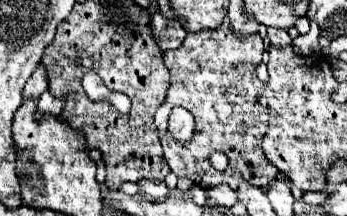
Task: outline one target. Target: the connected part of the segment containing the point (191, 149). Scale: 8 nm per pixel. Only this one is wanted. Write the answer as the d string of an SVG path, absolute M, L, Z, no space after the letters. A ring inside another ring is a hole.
M225 19L221 23L221 27L217 27L217 29L207 29L207 31L199 31L199 33L187 33L187 37L183 39L179 49L163 53L163 63L171 73L171 87L169 87L171 91L169 91L169 99L155 113L155 127L161 145L163 145L165 161L169 163L171 171L177 177L187 177L187 179L191 179L195 185L199 185L203 189L209 189L211 185L217 185L217 183L227 183L227 185L231 185L231 189L237 189L237 185L241 181L251 181L253 185L257 185L261 189L267 189L275 181L275 175L279 171L265 159L263 149L261 149L263 135L267 133L267 127L269 127L269 117L267 117L265 85L259 81L255 69L261 63L263 51L265 51L265 47L263 47L263 39L259 35L237 37L231 31L229 19ZM175 105L185 107L195 117L195 135L185 143L175 141L167 131L167 119L169 119L171 107L175 107ZM213 151L225 153L227 159L231 161L225 171L211 169L209 157L211 157Z

